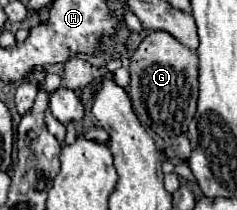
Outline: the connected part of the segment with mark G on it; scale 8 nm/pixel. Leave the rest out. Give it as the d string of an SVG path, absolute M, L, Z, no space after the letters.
M166 31L148 33L130 63L130 99L138 119L154 127L162 139L172 139L186 133L188 123L196 113L198 99L198 55L186 49Z

